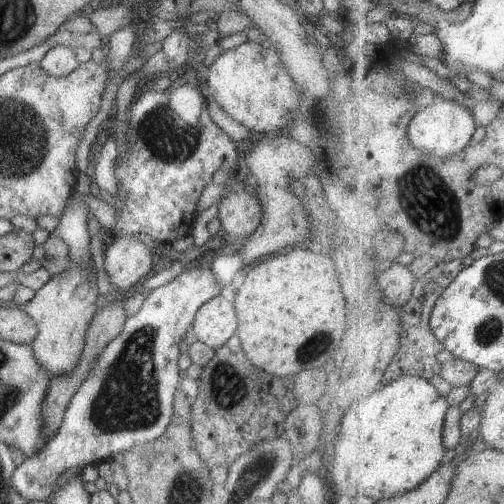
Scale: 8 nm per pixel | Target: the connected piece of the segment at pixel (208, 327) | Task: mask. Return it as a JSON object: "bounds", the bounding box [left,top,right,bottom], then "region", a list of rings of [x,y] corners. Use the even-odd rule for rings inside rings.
{"bounds":[191,245,347,377],"region":[[[335,245],[322,254],[293,246],[287,254],[265,256],[246,271],[233,303],[219,294],[195,311],[191,328],[196,340],[216,350],[236,331],[248,361],[274,377],[323,368],[346,331],[347,308],[339,281],[343,255],[343,247]]]}

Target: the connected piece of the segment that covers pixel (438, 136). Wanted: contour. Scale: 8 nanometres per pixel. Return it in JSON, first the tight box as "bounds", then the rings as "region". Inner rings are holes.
{"bounds":[408,99,477,159],"region":[[[451,99],[435,100],[427,108],[419,111],[410,122],[408,128],[410,143],[416,149],[442,159],[449,159],[454,154],[461,153],[469,146],[477,130],[471,111],[468,107]]]}

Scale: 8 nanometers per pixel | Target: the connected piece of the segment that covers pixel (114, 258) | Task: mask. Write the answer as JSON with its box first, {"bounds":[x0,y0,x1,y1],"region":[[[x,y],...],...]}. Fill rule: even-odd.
{"bounds":[103,235,156,292],"region":[[[135,235],[115,236],[115,240],[110,246],[104,249],[103,268],[107,275],[109,284],[113,290],[119,292],[127,292],[131,286],[135,286],[137,282],[143,279],[143,276],[151,270],[156,262],[156,257],[148,246],[143,245],[137,240]]]}

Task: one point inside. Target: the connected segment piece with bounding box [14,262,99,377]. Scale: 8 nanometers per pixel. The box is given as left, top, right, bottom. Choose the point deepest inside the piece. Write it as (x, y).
(63, 307)

